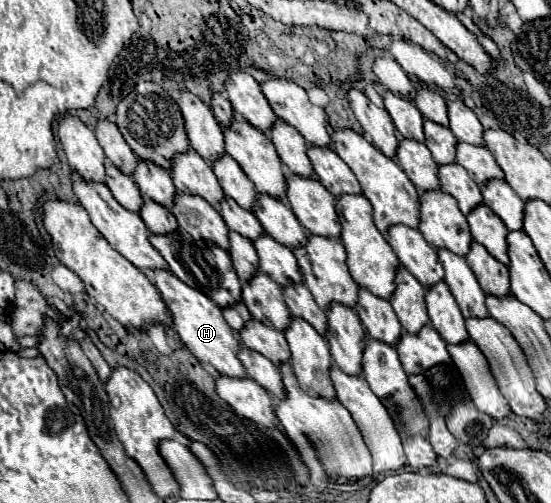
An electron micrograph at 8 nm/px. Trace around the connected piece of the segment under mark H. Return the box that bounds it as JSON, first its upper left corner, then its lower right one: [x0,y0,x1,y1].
[153,270,247,378]

